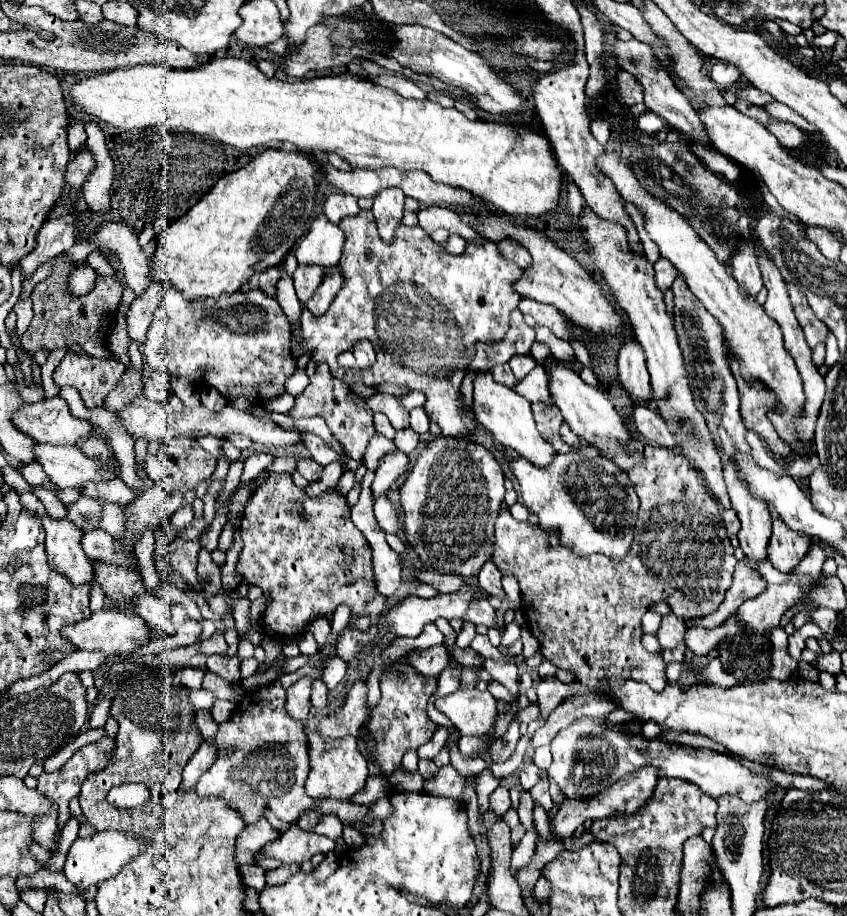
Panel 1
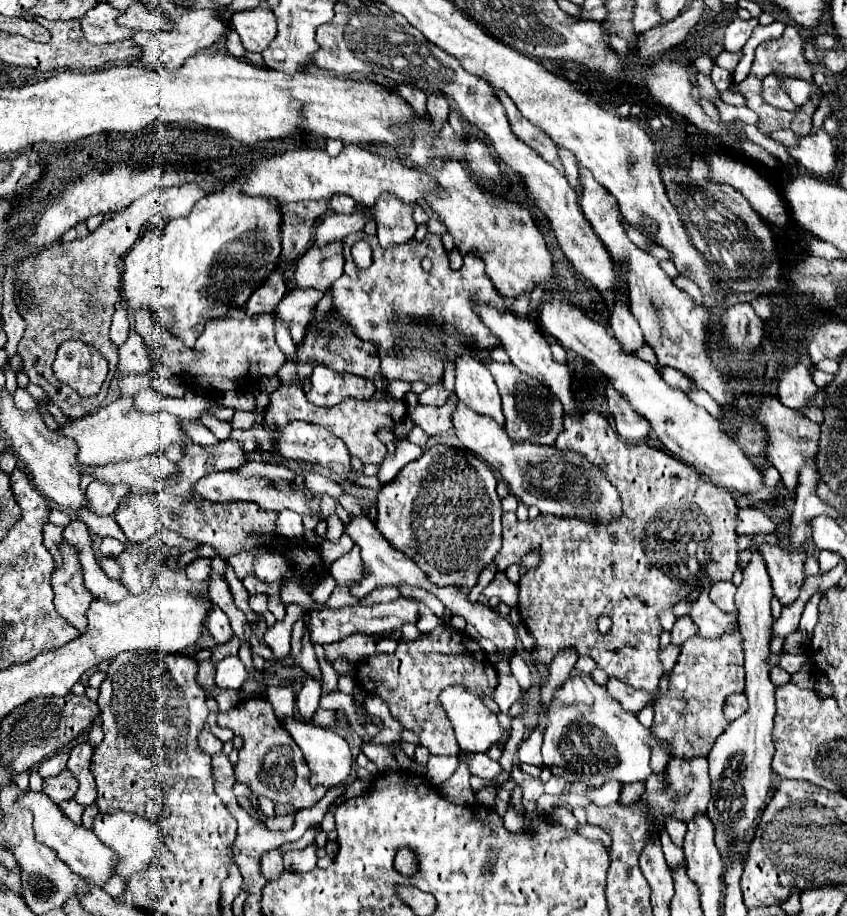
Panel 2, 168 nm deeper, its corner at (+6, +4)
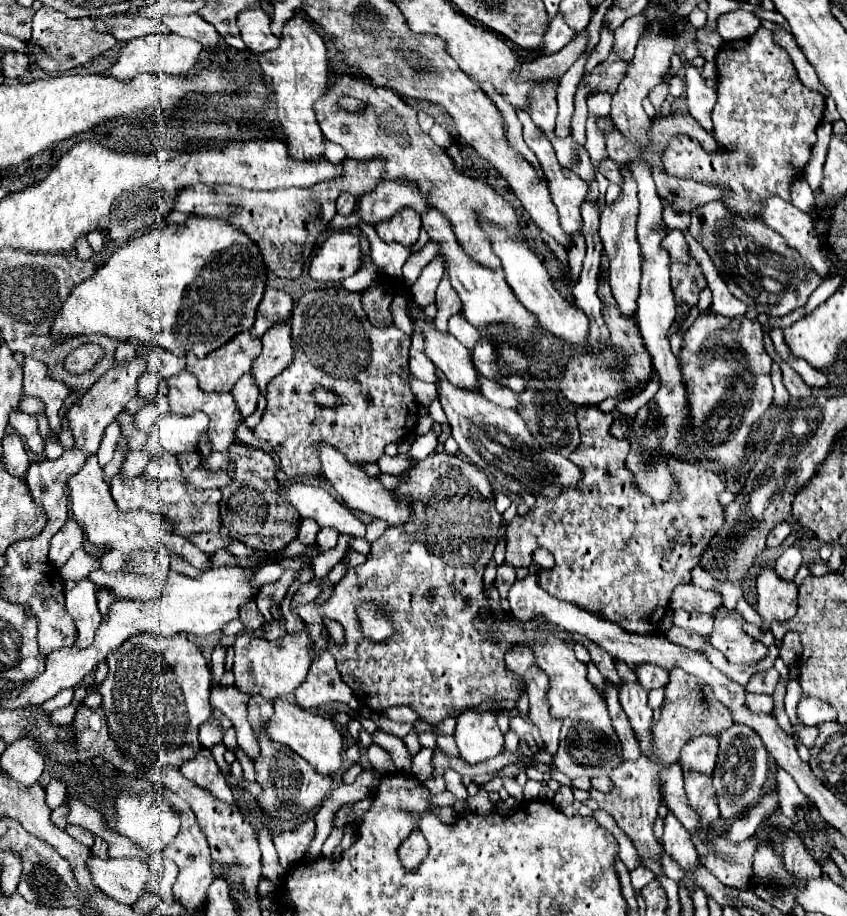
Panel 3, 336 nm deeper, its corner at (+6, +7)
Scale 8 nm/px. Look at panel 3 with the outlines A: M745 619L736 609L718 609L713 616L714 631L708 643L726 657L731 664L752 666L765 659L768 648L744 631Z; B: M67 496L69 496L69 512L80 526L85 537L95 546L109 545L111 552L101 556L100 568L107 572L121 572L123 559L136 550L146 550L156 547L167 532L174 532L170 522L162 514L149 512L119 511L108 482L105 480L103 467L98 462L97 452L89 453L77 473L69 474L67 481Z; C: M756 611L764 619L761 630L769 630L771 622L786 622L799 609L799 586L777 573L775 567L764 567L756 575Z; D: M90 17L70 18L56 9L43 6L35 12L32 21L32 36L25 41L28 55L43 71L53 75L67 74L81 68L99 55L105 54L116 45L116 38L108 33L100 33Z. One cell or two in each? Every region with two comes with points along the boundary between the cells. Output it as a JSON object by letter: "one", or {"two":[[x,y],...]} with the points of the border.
{"A":"one","B":"one","C":"one","D":"one"}

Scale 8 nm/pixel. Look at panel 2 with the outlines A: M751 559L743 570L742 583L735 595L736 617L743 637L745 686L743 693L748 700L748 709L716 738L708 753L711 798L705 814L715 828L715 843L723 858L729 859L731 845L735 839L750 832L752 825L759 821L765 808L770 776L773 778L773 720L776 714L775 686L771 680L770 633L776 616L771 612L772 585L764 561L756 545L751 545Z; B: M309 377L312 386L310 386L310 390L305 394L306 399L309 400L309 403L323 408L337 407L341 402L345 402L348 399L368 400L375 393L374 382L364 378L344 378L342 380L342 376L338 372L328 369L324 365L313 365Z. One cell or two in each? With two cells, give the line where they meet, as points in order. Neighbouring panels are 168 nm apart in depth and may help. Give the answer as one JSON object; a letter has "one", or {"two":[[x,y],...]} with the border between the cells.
{"A":"one","B":"one"}

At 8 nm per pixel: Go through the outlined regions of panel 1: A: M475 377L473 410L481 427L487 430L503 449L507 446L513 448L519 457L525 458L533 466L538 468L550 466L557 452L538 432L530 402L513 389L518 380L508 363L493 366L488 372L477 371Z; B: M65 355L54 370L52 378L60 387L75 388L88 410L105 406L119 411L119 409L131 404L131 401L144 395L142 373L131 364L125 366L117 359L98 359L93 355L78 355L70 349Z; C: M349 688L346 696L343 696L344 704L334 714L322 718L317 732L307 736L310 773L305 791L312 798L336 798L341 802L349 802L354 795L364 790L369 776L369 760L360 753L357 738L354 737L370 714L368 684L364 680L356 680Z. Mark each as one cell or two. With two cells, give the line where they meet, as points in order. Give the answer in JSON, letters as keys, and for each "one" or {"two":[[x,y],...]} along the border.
{"A":{"two":[[489,370],[490,374],[498,382],[512,388]]},"B":{"two":[[127,366],[115,386],[107,394],[104,405]]},"C":{"two":[[317,733],[326,737],[331,735],[334,738],[342,738],[345,735],[353,736]]}}

